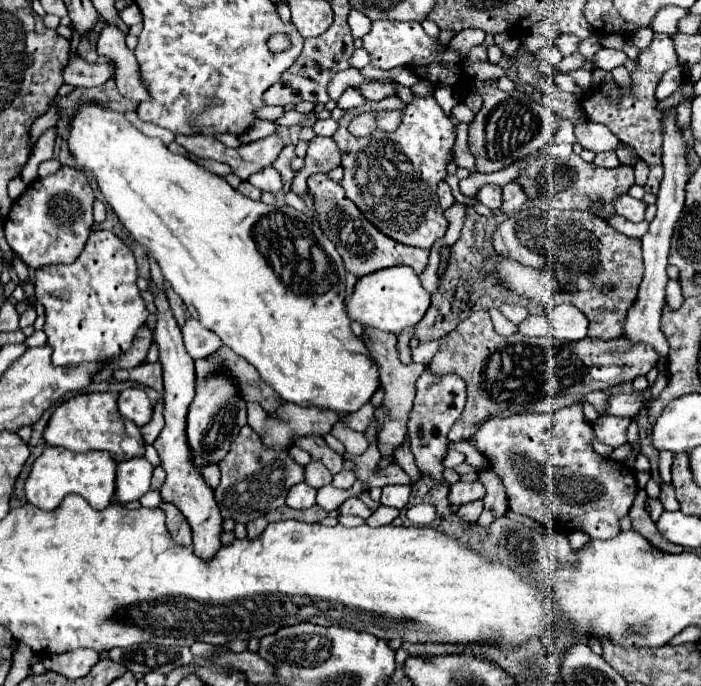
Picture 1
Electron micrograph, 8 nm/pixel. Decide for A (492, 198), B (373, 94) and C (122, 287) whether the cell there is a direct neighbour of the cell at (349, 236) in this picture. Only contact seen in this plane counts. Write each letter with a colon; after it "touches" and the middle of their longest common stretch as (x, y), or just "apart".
A: apart
B: apart
C: apart

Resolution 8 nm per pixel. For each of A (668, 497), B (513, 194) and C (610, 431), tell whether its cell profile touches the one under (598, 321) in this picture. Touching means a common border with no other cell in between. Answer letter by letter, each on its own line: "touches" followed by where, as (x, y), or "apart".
A: apart
B: touches (517, 209)
C: apart

